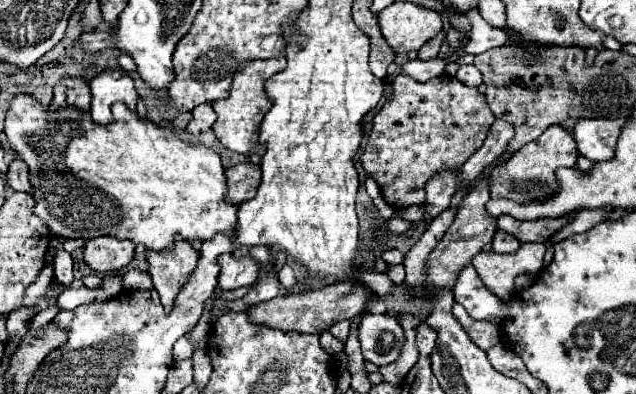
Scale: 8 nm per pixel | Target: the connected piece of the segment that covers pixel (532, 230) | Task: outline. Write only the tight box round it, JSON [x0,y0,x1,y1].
[498,215,572,243]

